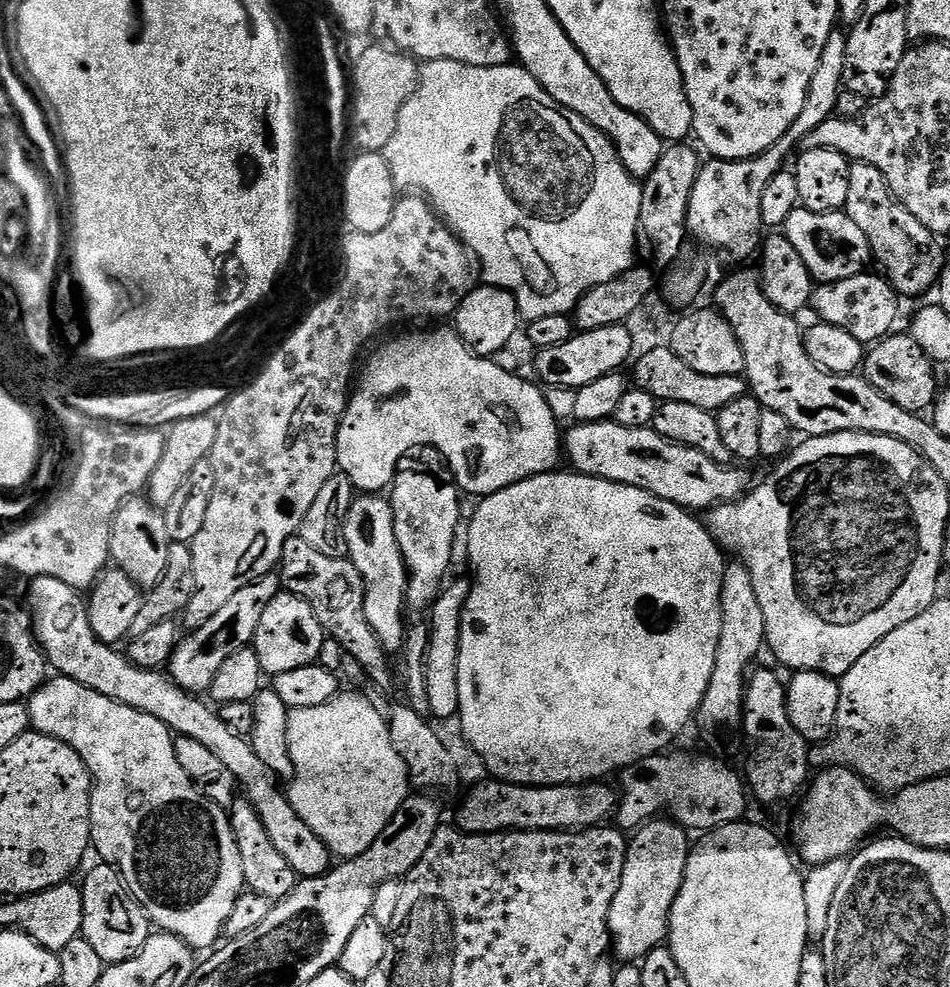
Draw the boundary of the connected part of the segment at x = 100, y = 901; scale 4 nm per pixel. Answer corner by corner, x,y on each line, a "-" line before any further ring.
103,862
97,865
85,874
84,884
79,885
82,894
82,937
94,946
95,953
105,965
111,966
126,962
144,949
150,935
150,921
144,907
128,891
119,871

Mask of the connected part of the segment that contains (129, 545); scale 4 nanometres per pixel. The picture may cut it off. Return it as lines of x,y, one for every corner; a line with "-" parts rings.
144,498
127,500
114,518
110,534
111,563
122,569
141,590
153,588
162,578
162,574
166,574
169,543
163,511
153,507

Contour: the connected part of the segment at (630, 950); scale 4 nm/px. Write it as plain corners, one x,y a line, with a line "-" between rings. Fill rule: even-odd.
657,818
635,829
628,846
626,866
622,870
622,886
618,894
614,894
608,915
612,948
617,961
643,961
667,941
672,907
686,878
690,851
688,839
689,833
671,818

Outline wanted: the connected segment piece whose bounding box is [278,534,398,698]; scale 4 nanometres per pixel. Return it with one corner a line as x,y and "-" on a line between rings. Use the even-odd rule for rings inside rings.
298,534
291,536
284,547
284,557
278,565
278,575
283,591
291,596
302,598
310,610
318,618
325,633
338,646
342,646
345,657
352,660
368,675
370,683
381,696
395,697
398,678
392,674
389,653
385,652
382,642
378,642
378,634
370,630
370,622
366,622
366,602
364,601
364,583
362,574
352,565
351,560
326,558
326,554
314,550

